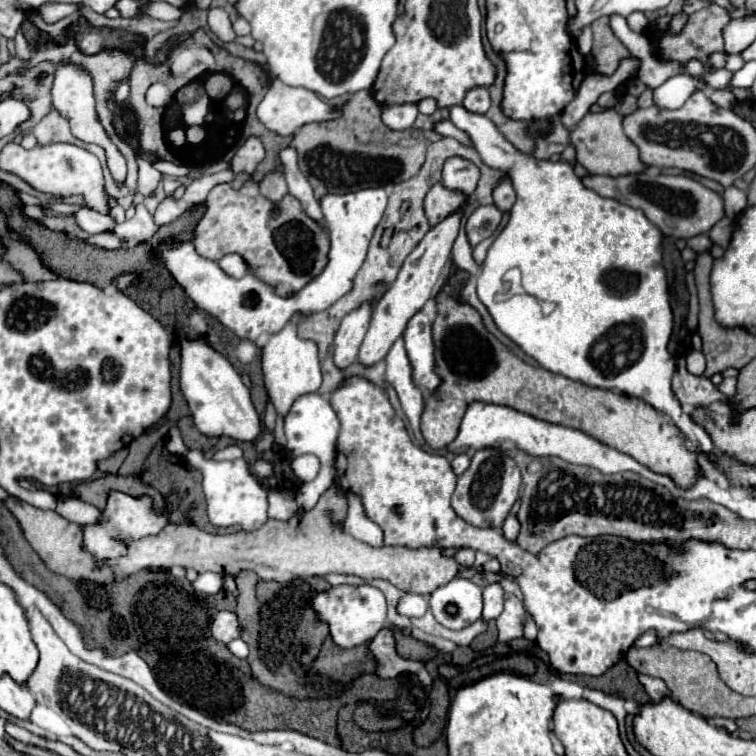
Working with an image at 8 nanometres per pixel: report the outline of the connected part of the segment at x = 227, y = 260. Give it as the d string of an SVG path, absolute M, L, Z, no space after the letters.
M226 255L226 257L222 257L220 261L218 261L218 265L220 265L220 269L226 273L226 275L230 275L230 277L244 277L246 273L248 273L248 265L244 263L244 259L240 257L240 255Z

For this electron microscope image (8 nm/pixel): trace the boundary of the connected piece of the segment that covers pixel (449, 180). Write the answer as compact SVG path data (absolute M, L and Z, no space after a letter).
M452 157L446 161L444 171L442 171L442 185L450 191L460 191L466 197L470 197L476 189L480 171L474 163L460 159L460 157Z

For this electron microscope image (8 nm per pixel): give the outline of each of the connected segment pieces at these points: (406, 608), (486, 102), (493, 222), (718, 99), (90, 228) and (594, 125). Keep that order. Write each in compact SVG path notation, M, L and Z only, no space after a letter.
M406 593L398 603L398 613L406 617L422 617L428 611L428 599L416 593Z
M470 89L470 93L466 95L462 105L470 113L486 113L490 109L490 105L492 105L488 89Z
M480 205L466 221L466 233L472 247L476 247L482 239L492 237L502 223L504 213L496 205Z
M712 91L710 93L710 101L714 103L714 105L718 105L718 107L730 107L730 105L734 105L734 95L730 93L730 91Z
M82 207L74 213L76 217L76 223L82 231L86 231L88 235L96 235L96 233L106 233L112 229L112 217L110 215L102 215L102 213L96 213L94 209L88 209L88 207Z
M614 109L604 113L588 113L582 117L576 129L570 131L570 145L576 149L576 161L592 175L598 173L618 177L622 173L640 173L646 167L638 159L638 147L622 131L622 115Z

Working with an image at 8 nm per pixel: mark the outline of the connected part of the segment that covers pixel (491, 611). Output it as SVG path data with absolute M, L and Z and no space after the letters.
M500 583L484 587L484 611L482 617L486 621L496 619L502 613L502 603L504 603L504 589Z

